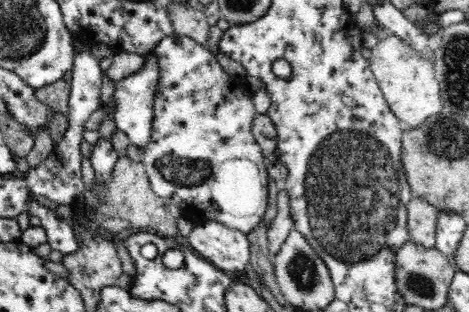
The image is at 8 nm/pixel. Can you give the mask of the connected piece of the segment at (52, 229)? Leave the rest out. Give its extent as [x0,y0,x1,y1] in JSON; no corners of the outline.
[26,201,77,255]

